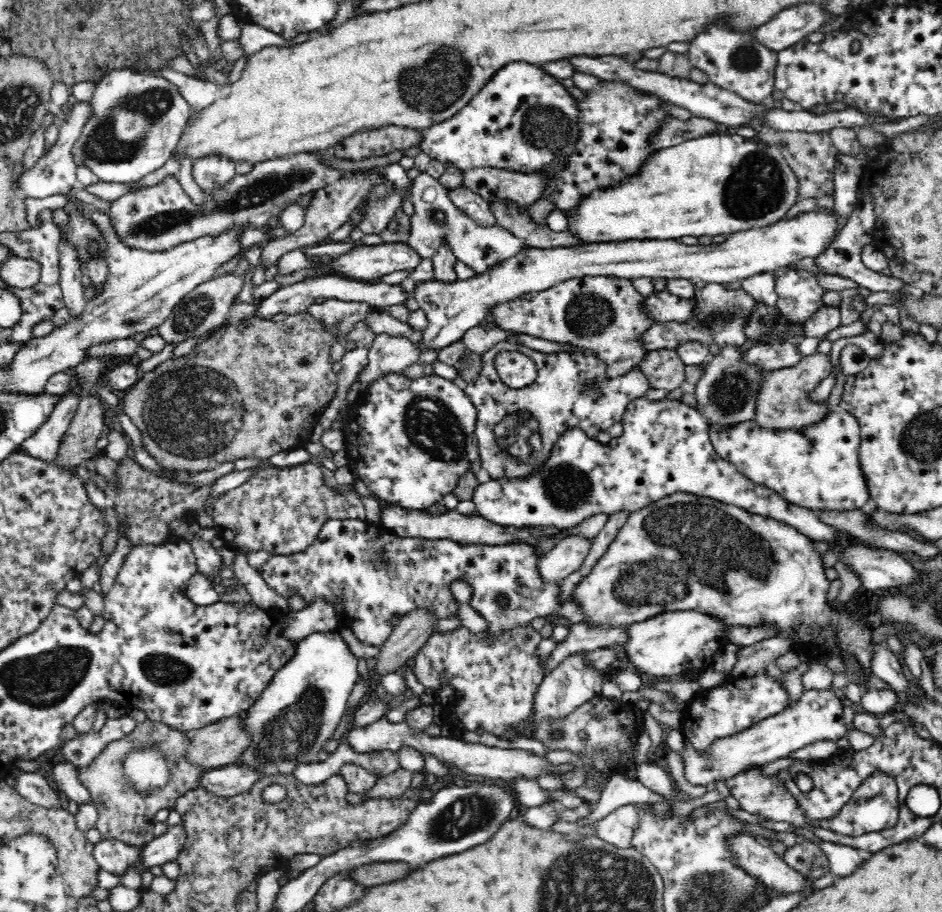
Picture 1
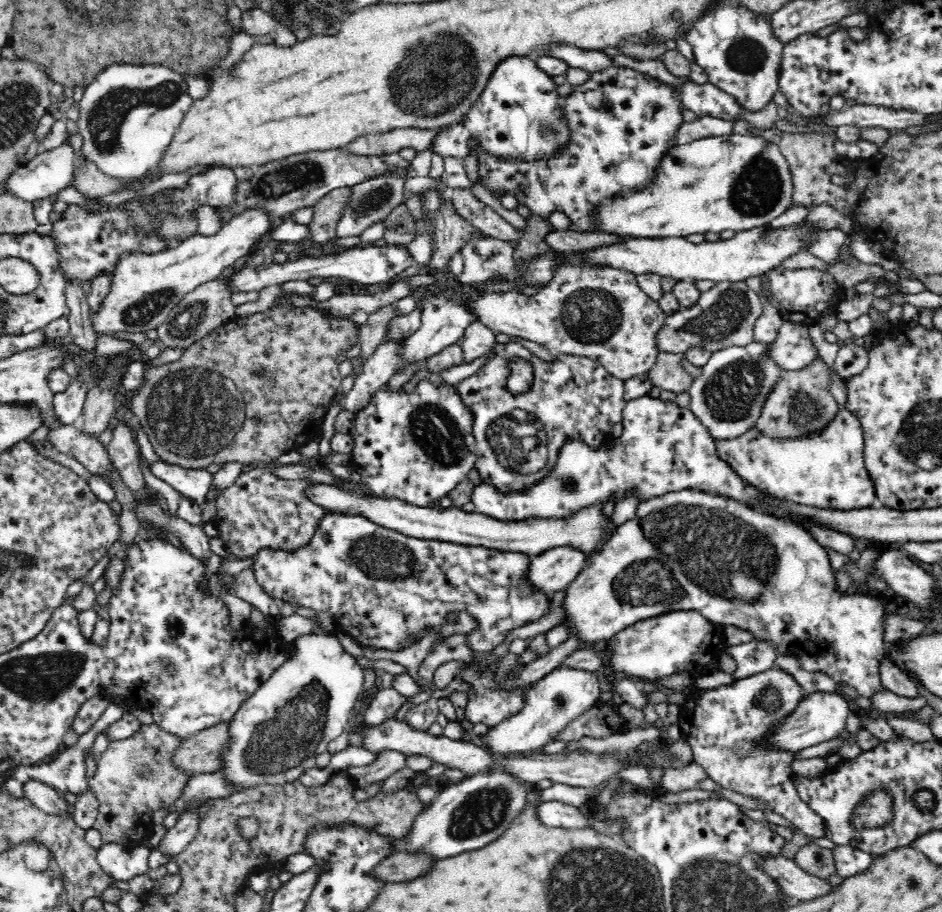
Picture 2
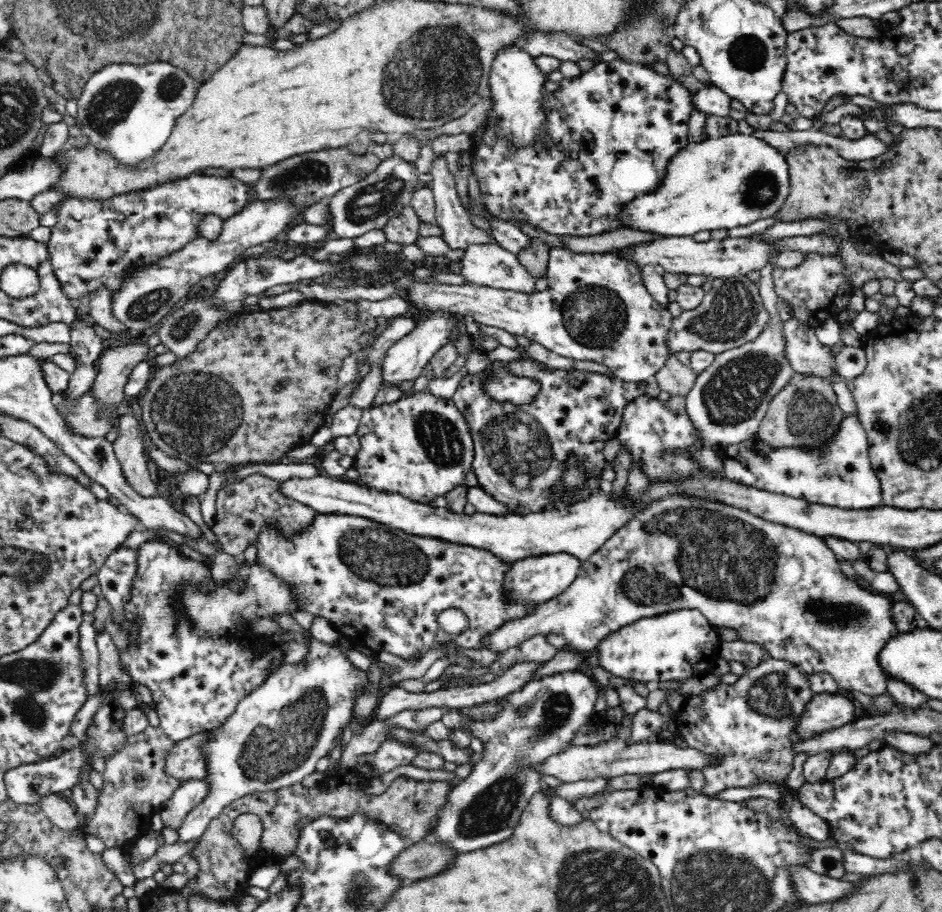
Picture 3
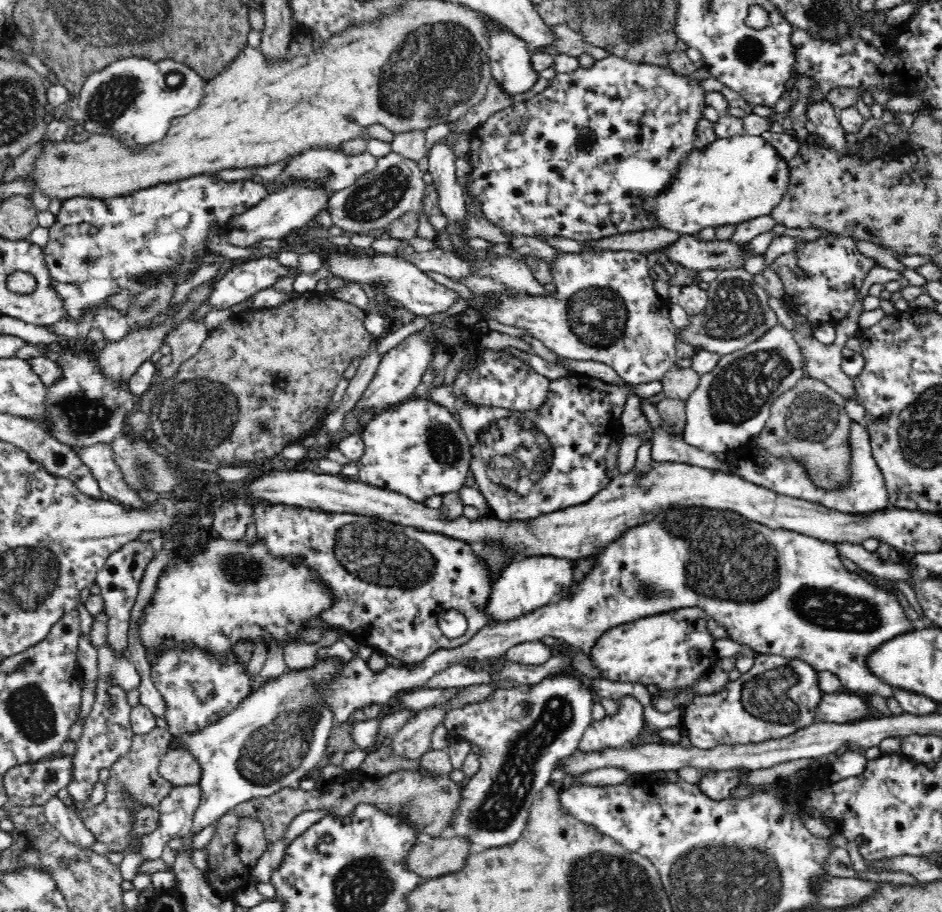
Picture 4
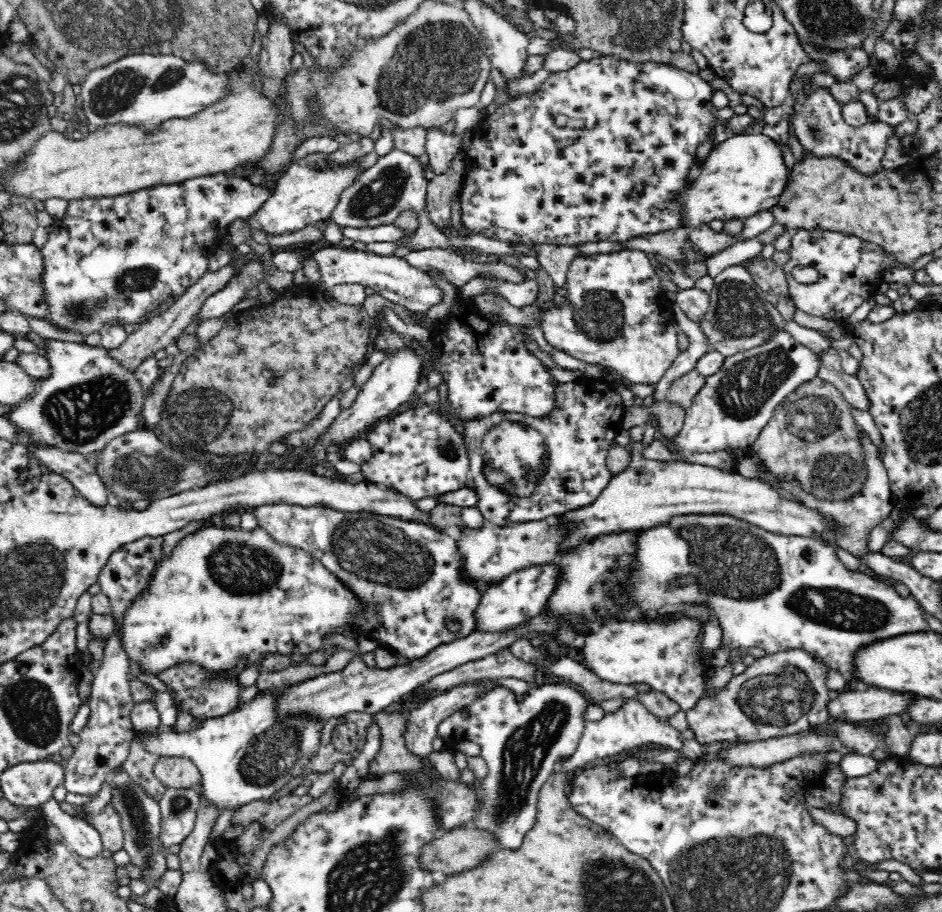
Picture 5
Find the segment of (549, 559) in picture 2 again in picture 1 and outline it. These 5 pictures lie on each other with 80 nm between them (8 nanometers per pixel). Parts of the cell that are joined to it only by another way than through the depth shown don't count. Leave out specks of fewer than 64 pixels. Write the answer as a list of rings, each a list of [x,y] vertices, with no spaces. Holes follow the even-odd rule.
[[[582,535],[560,540],[552,550],[537,559],[536,569],[540,580],[560,585],[570,574],[578,572],[589,554],[592,541]]]

